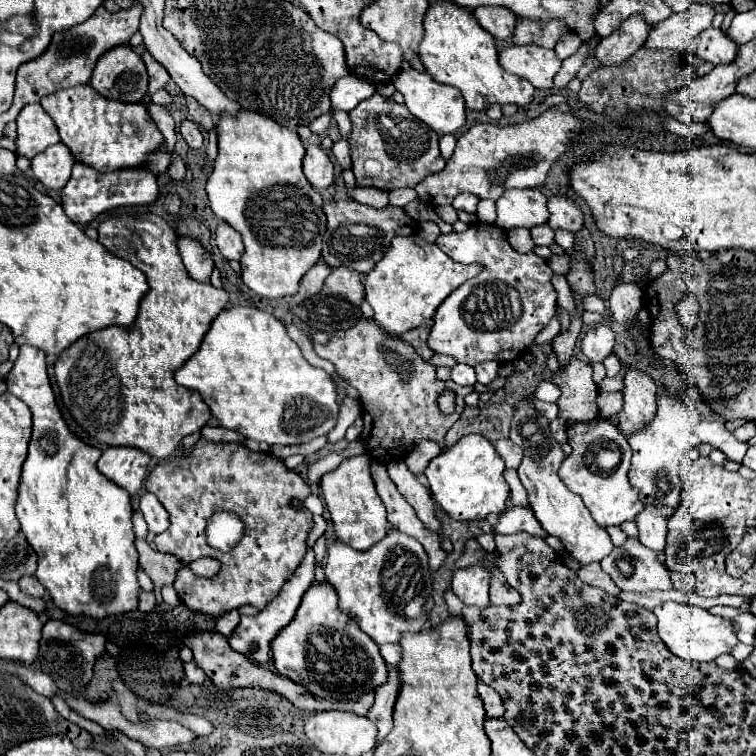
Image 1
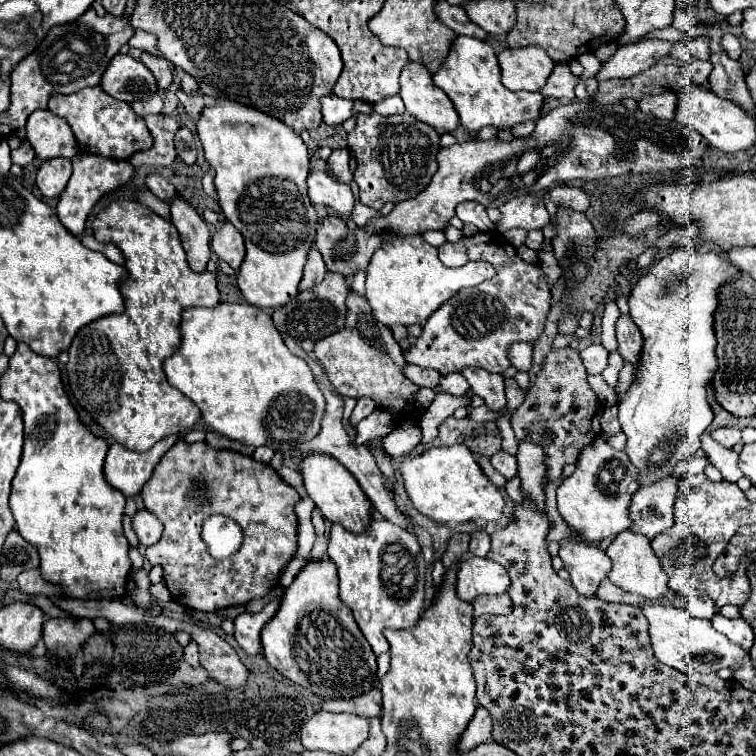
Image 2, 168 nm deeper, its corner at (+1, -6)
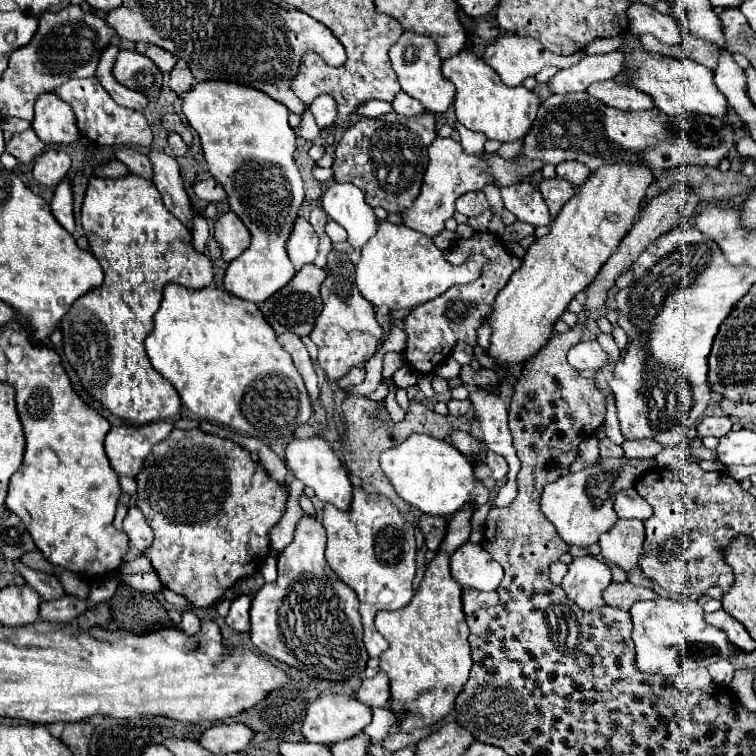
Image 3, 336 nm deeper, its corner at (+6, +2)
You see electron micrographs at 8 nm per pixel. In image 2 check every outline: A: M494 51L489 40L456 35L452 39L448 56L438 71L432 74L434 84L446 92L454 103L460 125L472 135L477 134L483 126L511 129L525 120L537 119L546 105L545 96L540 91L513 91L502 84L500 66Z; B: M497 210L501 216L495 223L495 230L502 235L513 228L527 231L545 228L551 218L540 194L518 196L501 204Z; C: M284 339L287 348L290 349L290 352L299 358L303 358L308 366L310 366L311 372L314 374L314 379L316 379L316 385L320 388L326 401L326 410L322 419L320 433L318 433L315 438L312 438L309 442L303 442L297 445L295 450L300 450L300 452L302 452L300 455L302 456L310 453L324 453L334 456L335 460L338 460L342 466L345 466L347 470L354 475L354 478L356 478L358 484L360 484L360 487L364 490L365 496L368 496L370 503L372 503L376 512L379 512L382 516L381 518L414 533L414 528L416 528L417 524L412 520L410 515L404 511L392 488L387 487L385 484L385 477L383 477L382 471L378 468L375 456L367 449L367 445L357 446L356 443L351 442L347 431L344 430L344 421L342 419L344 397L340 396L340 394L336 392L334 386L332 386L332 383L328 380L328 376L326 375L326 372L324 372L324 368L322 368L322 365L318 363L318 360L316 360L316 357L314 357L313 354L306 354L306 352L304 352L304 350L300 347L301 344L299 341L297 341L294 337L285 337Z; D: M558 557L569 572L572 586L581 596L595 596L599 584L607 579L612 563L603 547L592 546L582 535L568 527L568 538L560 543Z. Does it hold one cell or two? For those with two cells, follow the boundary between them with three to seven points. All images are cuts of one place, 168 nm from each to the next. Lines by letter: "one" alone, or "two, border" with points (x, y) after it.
A: one
B: one
C: one
D: one

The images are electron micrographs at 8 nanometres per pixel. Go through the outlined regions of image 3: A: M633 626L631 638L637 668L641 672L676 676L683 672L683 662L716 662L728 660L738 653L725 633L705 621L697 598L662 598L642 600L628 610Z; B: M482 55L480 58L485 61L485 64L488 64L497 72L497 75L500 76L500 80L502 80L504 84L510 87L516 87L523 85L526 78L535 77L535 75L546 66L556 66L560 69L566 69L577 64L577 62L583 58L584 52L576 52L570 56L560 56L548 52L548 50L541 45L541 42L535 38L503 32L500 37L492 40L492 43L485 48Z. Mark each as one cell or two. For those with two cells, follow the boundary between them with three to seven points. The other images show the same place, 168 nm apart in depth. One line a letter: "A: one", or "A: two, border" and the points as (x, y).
A: one
B: one

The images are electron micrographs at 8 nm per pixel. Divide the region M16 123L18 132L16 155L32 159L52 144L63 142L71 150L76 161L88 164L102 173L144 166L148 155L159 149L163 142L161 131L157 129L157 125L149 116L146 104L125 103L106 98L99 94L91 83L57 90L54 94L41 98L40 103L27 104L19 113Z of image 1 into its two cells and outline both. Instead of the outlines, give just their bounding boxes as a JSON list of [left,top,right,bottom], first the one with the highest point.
[[40,83,163,172],[16,103,61,159]]

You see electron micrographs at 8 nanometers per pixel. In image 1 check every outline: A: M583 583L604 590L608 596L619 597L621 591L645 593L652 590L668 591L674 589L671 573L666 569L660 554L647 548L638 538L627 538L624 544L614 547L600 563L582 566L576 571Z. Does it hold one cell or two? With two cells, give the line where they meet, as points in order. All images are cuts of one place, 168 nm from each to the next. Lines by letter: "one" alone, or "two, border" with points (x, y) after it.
A: two, border (600, 563), (600, 567), (622, 590)

